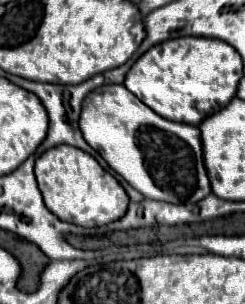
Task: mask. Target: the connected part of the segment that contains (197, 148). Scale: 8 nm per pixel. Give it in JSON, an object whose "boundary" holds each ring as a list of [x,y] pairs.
{"boundary":[[[121,84],[93,90],[83,100],[79,128],[85,142],[145,198],[169,204],[197,204],[211,194],[211,182],[203,164],[201,134],[197,126],[181,126],[157,118],[135,94]]]}

